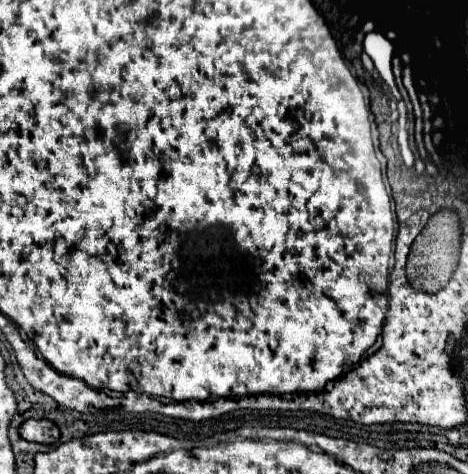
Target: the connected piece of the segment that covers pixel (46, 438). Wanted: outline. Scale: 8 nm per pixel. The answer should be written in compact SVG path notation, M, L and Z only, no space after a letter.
M24 420L20 426L20 436L28 442L38 442L38 444L54 444L60 438L60 430L54 422L50 420Z

